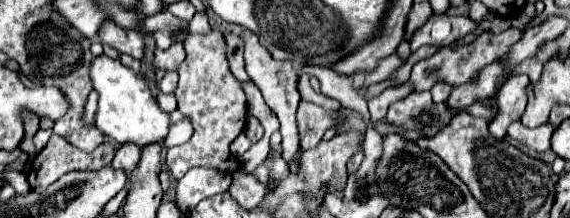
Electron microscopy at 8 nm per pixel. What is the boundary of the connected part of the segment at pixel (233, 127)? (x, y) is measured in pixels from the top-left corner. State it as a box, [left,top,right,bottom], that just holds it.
[166,30,246,180]

